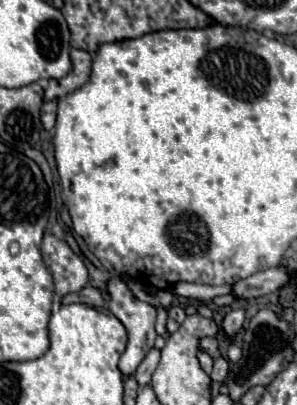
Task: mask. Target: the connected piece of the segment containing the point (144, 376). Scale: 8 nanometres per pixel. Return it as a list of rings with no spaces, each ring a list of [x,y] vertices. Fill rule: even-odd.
[[[152,349],[152,351],[148,351],[148,355],[144,357],[144,361],[138,365],[138,369],[136,369],[136,379],[138,379],[138,385],[140,385],[140,387],[144,387],[144,385],[150,383],[150,377],[152,377],[152,373],[154,373],[158,361],[160,361],[160,351],[158,351],[158,349]]]

